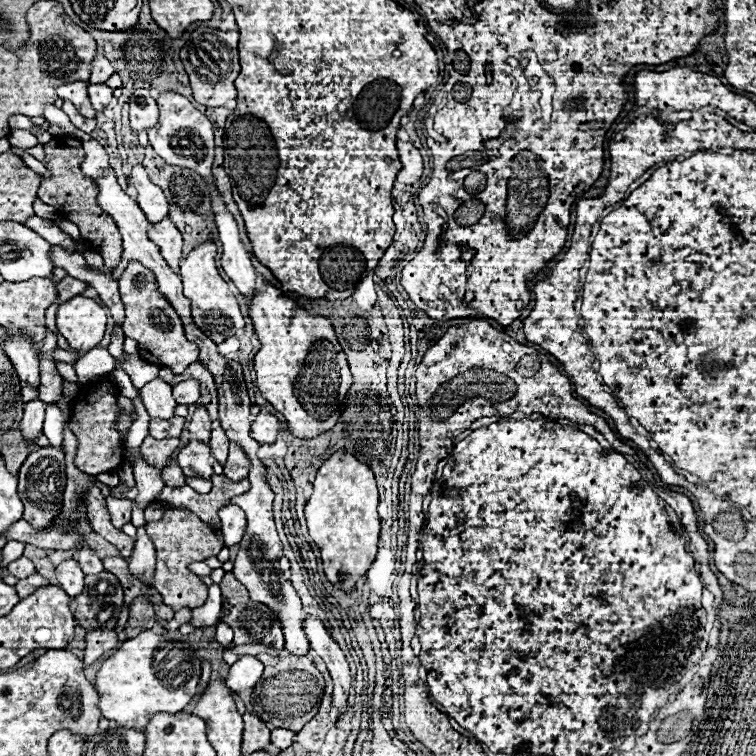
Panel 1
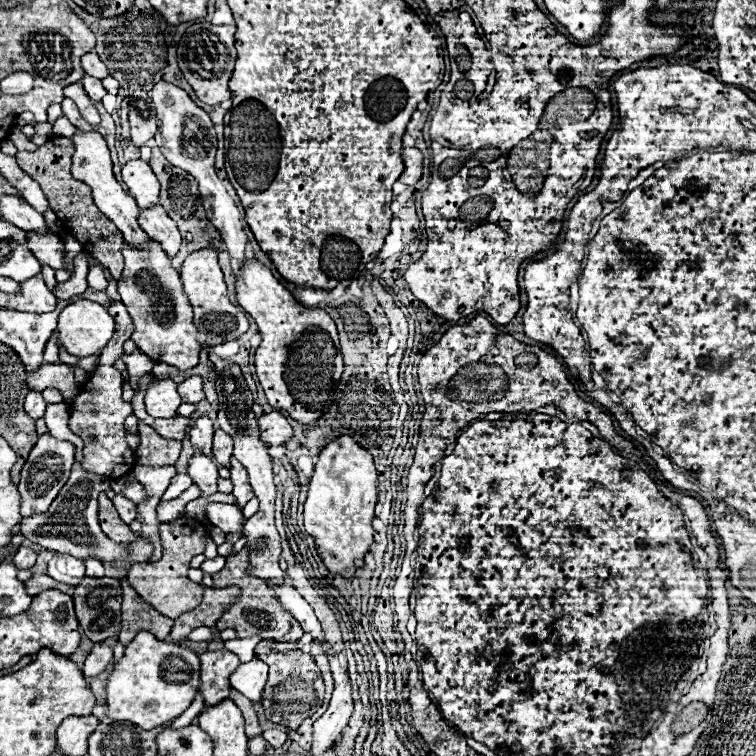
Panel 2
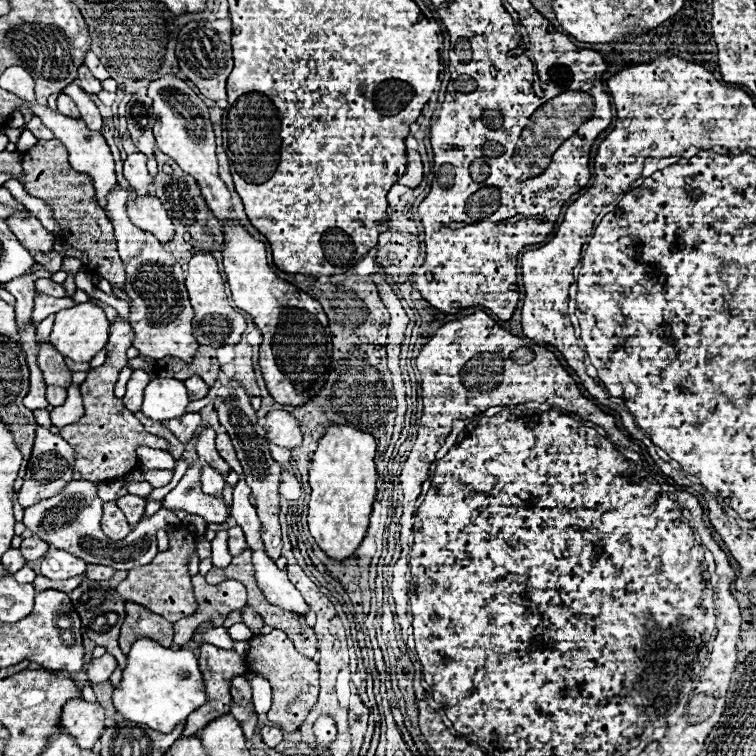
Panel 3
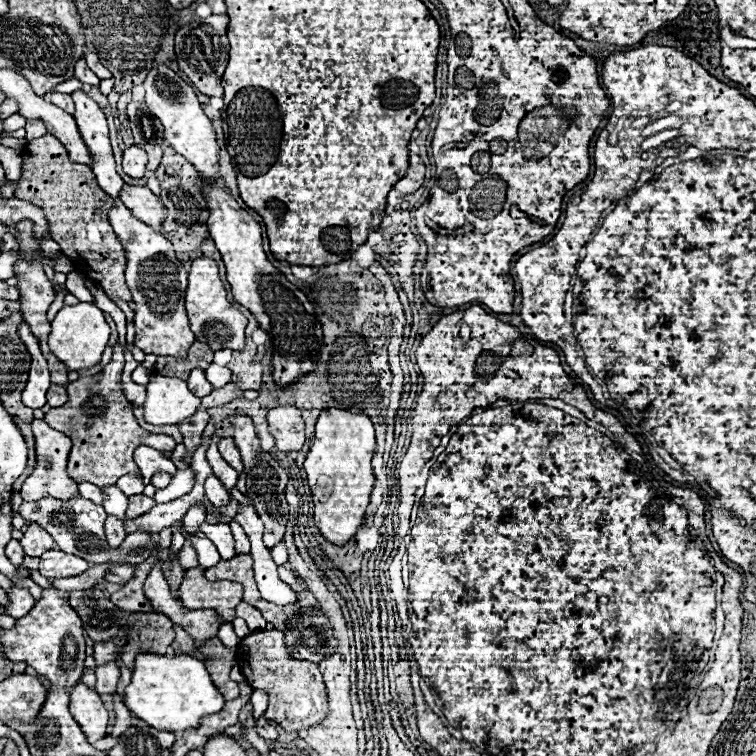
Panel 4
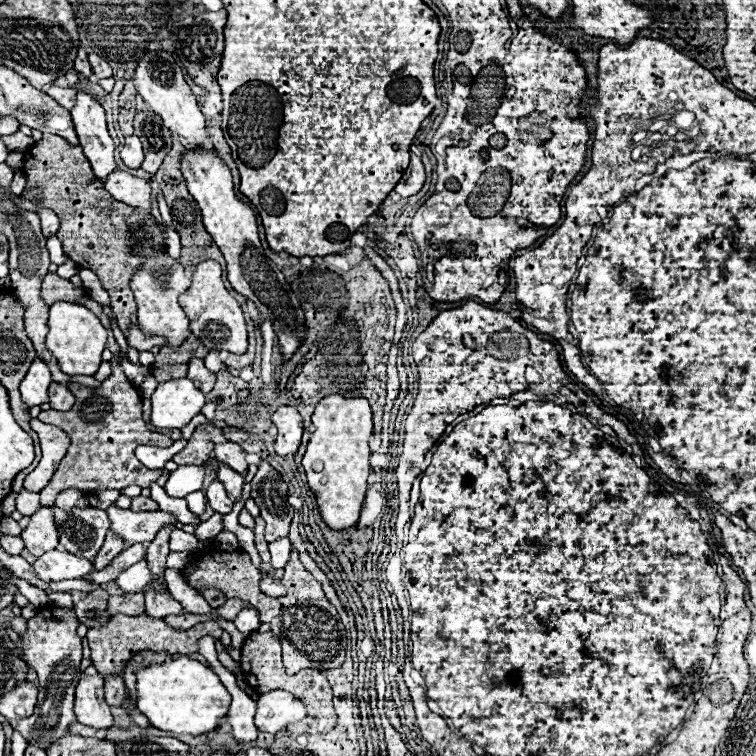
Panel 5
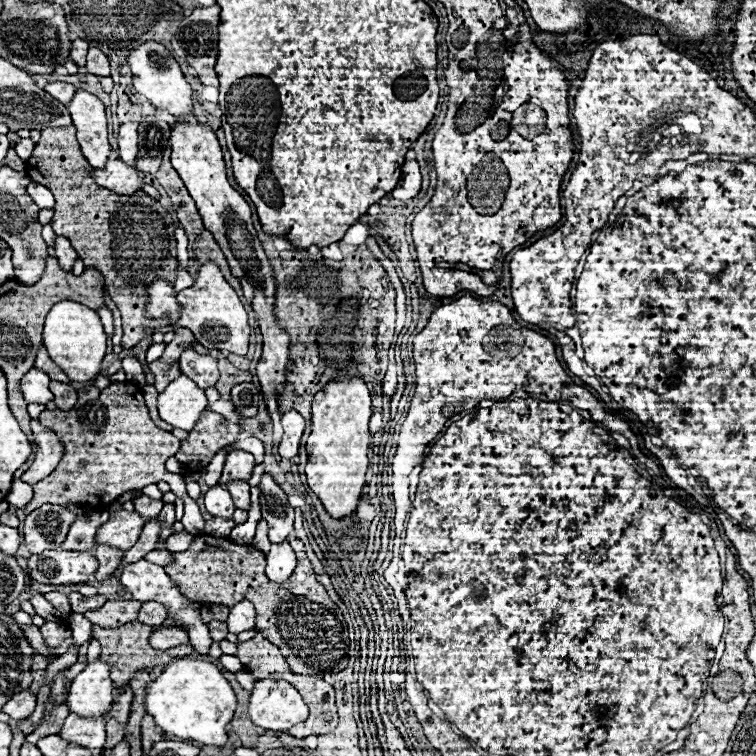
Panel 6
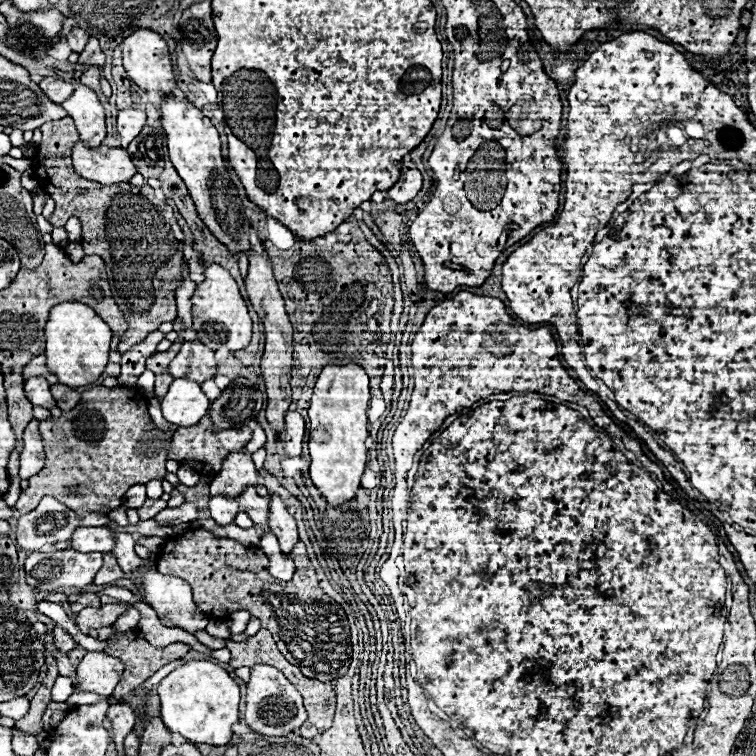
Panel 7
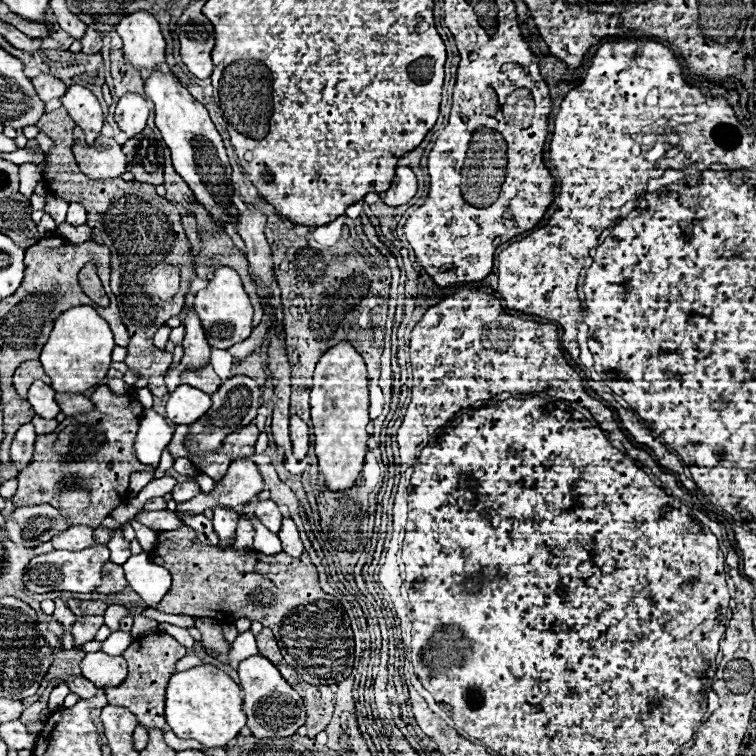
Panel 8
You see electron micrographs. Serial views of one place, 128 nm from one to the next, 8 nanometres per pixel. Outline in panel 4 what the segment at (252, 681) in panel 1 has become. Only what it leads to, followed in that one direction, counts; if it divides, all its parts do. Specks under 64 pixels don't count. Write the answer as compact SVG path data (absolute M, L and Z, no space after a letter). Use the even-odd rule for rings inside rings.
M254 690L254 692L252 692L250 702L252 702L252 706L254 706L254 718L258 720L258 718L266 712L266 706L268 706L266 692L262 692L262 690Z

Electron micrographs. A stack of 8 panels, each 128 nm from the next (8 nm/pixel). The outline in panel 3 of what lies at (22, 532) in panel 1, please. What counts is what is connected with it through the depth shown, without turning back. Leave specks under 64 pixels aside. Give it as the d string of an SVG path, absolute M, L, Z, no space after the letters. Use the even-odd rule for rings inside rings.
M70 480L66 484L66 488L62 490L62 494L56 494L34 506L28 506L24 510L22 522L26 524L28 530L38 534L44 542L54 544L54 548L58 548L58 550L68 550L90 564L104 564L104 566L112 566L116 570L132 570L132 568L152 562L152 558L158 554L156 530L160 530L160 528L166 530L168 522L180 524L178 516L174 512L160 508L154 516L142 518L136 524L136 528L132 530L132 542L114 542L100 528L102 500L96 494L96 486L98 484L88 482L88 480Z

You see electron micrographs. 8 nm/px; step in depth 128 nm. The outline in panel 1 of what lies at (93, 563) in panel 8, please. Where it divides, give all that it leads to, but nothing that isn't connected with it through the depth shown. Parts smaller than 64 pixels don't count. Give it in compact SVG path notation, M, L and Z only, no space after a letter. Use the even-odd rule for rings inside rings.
M64 560L56 566L56 578L68 596L76 596L84 590L84 572L76 560Z

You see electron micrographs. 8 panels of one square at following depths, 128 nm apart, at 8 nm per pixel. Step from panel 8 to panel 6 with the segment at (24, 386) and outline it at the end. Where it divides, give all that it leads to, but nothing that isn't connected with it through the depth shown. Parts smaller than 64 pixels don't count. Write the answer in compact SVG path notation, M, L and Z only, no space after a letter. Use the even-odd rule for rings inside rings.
M40 348L40 354L36 356L34 368L36 368L36 370L44 370L44 372L46 372L52 380L56 380L56 382L70 382L70 380L64 376L64 372L58 370L58 366L48 358L48 354L46 354L44 348Z

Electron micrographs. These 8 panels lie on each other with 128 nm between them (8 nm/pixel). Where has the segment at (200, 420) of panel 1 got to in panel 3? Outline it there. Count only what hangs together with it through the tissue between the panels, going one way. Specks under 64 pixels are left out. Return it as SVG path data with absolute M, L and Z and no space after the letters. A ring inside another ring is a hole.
M202 428L202 430L200 430L200 438L198 438L198 444L196 444L198 456L200 456L208 466L212 466L214 470L218 470L222 476L228 476L230 466L216 454L214 438L216 438L216 432L214 432L212 428Z

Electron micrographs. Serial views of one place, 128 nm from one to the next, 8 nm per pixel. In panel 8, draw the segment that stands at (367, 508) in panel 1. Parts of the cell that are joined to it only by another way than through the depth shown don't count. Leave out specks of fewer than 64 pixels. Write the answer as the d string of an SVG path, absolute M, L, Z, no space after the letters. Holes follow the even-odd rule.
M340 342L328 348L314 370L314 384L310 392L310 408L312 408L312 426L316 434L316 456L320 464L320 472L324 474L326 486L330 490L346 490L354 486L358 474L364 464L366 426L369 417L368 372L362 356L350 342Z

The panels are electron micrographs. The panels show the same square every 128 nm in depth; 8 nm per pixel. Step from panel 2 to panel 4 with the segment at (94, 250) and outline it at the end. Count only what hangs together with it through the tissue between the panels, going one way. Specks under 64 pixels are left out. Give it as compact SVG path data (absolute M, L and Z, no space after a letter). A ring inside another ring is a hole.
M52 134L30 140L22 156L22 176L14 196L34 202L44 210L52 238L60 244L60 252L74 262L72 266L78 274L98 282L110 298L130 302L132 294L124 282L124 246L120 246L120 240L108 222L108 212L114 208L114 200L100 190L90 166L72 162L62 142Z

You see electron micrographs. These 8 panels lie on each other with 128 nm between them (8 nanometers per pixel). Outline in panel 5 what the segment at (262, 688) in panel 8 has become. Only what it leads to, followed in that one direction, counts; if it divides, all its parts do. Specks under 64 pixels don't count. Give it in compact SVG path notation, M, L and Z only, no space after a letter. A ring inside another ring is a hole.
M286 690L264 692L258 696L256 704L258 704L254 716L256 728L270 734L280 732L288 724L298 722L306 716L306 706Z

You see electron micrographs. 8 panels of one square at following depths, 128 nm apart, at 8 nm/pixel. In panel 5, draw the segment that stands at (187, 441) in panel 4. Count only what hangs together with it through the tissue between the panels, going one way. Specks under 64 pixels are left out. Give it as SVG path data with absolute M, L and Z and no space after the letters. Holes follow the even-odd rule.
M204 424L204 426L198 426L192 434L192 438L188 440L186 448L182 452L178 452L172 460L176 464L196 464L196 466L202 466L208 458L210 458L210 452L214 450L216 442L212 442L212 434L214 434L214 426L210 424Z

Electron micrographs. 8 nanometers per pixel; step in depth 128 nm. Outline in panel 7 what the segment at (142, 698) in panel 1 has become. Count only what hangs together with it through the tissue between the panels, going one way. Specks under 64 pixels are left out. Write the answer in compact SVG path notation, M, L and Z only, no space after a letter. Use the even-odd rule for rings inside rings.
M190 660L170 672L156 688L162 700L160 718L170 732L184 736L196 744L224 746L232 738L232 724L238 722L240 690L230 674L214 662Z

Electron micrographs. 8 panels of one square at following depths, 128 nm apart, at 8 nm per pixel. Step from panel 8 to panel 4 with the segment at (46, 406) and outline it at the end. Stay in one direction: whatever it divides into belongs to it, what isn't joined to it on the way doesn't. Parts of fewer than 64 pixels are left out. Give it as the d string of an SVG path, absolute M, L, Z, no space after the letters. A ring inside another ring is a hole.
M26 322L20 324L20 338L26 344L30 356L32 356L32 366L30 366L30 376L26 382L26 388L22 392L22 402L28 408L42 408L46 404L46 392L50 382L50 372L46 366L46 360L40 352L38 340L30 334L30 328Z

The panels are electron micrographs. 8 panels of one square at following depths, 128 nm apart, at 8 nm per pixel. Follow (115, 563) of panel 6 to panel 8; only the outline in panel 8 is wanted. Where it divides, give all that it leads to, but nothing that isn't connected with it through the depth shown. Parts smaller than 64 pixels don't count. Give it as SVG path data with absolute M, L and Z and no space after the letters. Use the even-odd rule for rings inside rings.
M108 562L102 570L102 584L96 588L100 594L120 594L128 586L124 578L122 566L116 566L114 562Z

